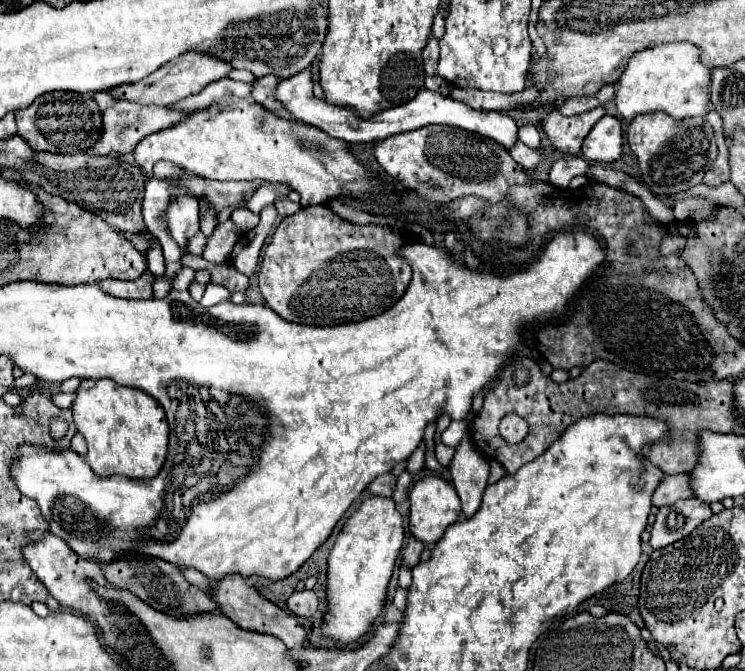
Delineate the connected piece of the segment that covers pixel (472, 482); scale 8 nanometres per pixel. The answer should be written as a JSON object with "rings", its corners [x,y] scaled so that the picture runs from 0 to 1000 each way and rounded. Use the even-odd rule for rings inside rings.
{"rings":[[[626,650],[612,668],[609,686],[604,692],[604,703],[609,712],[607,721],[620,745],[620,766],[626,772],[636,769],[639,760],[644,757],[647,736],[655,715],[655,697],[658,694],[650,686],[650,680],[642,677],[636,662]]]}

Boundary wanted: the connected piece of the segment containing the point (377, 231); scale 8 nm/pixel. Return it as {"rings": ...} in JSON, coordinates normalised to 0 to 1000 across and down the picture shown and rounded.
{"rings":[[[435,304],[405,310],[373,331],[365,358],[354,373],[352,396],[346,405],[346,426],[357,453],[387,480],[421,486],[483,480],[518,465],[548,429],[553,402],[548,390],[534,382],[534,370],[540,364],[545,364],[545,352],[532,340],[502,334],[481,337],[459,328]]]}

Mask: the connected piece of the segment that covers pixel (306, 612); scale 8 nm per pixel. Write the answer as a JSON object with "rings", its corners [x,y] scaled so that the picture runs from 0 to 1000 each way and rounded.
{"rings":[[[403,879],[387,891],[387,909],[403,921],[419,921],[427,909],[427,888],[421,879]]]}

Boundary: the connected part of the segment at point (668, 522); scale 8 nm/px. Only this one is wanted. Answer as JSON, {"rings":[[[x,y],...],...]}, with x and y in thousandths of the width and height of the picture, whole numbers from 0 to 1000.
{"rings":[[[934,742],[910,745],[902,754],[889,754],[875,784],[872,814],[878,820],[886,820],[913,802],[921,802],[934,784],[940,784],[953,769],[956,769],[953,754],[948,748],[942,751]]]}

